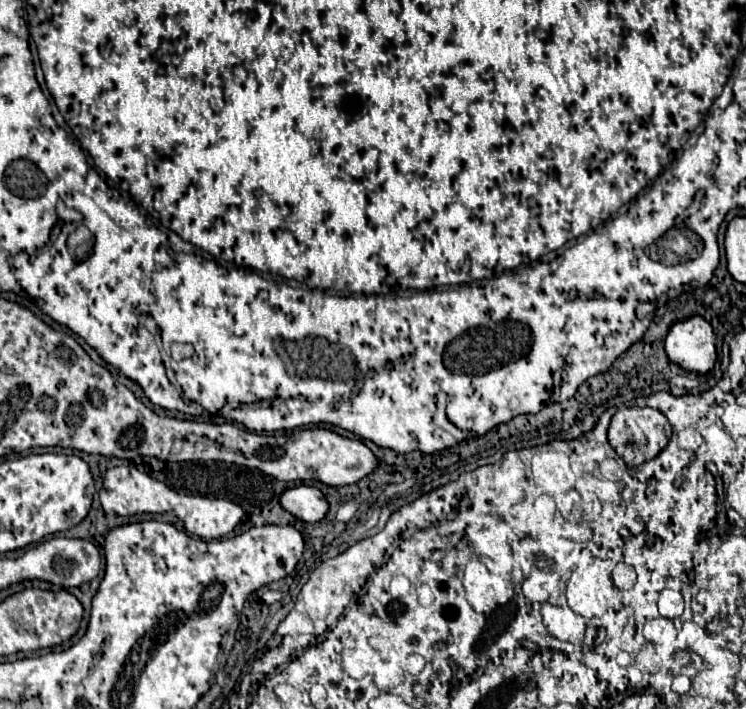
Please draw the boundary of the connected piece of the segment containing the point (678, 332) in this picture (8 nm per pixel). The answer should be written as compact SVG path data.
M701 316L675 322L665 338L665 354L669 362L687 372L707 374L717 360L715 334L711 324Z

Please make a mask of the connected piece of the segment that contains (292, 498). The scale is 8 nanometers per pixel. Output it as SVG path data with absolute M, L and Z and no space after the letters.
M305 484L285 490L281 494L281 506L297 520L303 520L309 524L321 522L329 512L329 504L321 494L321 490Z

